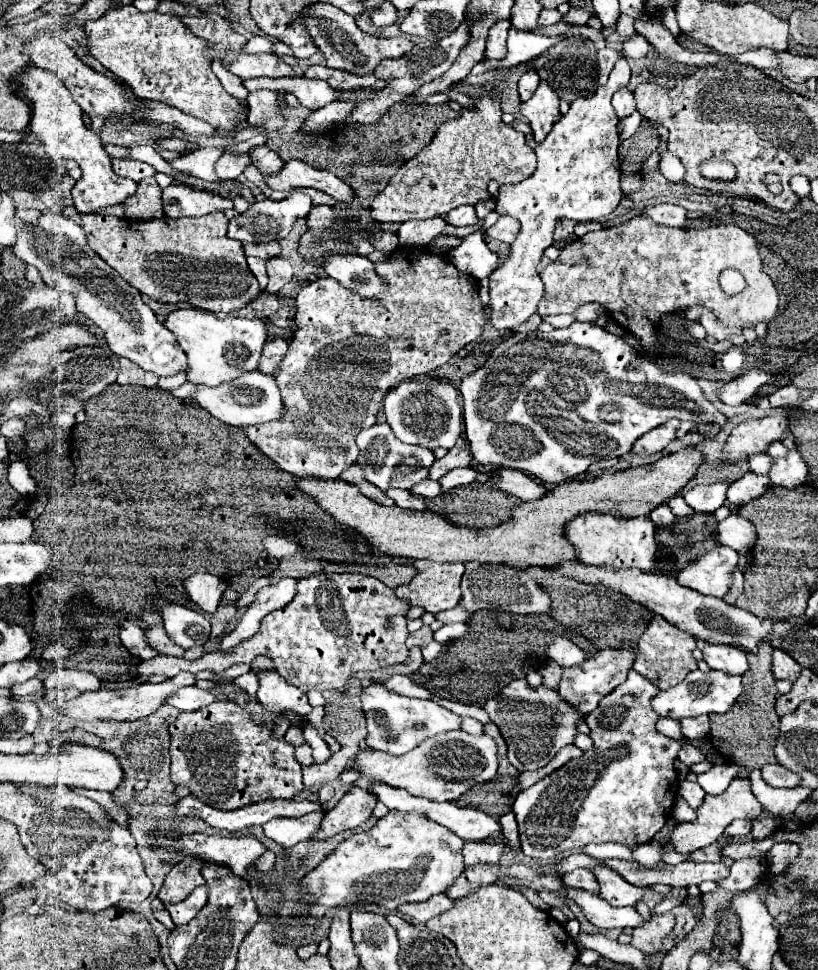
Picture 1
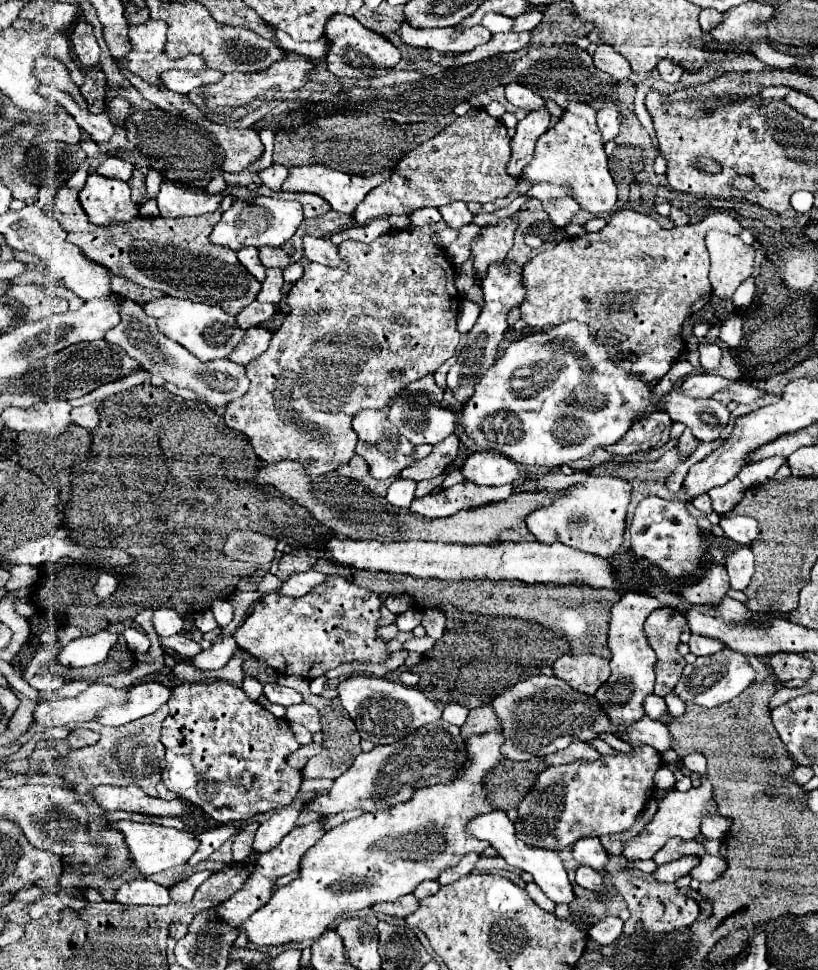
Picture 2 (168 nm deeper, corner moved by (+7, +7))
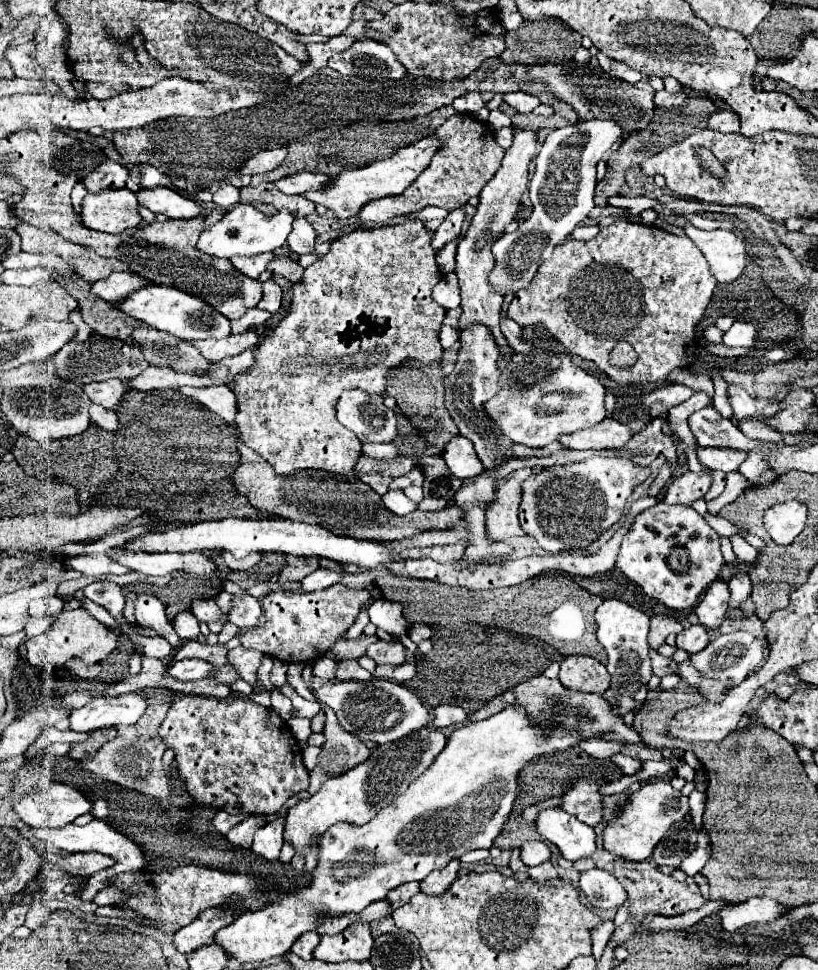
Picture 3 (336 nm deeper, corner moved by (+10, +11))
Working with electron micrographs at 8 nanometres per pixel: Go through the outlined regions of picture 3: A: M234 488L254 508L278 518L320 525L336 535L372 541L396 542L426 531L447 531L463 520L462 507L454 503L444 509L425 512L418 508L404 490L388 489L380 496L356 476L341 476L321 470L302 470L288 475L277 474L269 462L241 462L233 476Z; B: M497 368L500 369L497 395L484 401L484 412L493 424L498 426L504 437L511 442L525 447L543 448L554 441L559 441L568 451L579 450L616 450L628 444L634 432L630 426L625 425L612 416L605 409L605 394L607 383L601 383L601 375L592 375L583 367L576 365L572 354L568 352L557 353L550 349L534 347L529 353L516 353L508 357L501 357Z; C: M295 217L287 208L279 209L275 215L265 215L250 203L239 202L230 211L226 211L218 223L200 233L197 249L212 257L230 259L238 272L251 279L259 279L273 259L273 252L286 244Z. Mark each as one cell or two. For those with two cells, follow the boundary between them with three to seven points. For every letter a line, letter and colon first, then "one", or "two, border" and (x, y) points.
A: two, border (382, 496), (382, 502), (397, 514), (407, 514), (417, 508)
B: two, border (608, 415), (595, 426), (562, 434), (558, 440)
C: two, border (272, 253), (265, 251), (255, 255), (234, 255), (230, 259)

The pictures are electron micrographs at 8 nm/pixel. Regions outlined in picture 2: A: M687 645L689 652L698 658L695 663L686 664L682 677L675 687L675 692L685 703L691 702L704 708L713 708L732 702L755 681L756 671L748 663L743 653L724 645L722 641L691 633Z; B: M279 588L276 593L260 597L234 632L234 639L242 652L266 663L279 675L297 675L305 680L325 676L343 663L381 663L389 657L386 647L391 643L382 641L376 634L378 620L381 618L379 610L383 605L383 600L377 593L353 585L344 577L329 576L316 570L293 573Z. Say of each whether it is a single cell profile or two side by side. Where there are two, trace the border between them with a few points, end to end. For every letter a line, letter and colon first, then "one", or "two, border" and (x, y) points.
A: two, border (726, 647), (715, 653), (698, 657)
B: two, border (328, 575), (324, 582), (318, 584), (306, 594), (287, 596), (276, 593)

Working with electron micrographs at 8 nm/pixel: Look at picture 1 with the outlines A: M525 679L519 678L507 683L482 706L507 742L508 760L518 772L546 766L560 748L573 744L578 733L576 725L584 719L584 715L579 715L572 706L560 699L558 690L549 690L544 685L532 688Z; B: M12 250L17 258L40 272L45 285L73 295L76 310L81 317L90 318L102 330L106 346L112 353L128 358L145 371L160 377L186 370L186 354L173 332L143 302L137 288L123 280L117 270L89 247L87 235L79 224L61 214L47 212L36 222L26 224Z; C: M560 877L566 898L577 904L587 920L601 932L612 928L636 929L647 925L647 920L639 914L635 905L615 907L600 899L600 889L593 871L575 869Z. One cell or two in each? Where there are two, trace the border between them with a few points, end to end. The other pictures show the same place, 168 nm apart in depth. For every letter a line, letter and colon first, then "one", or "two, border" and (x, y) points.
A: one
B: one
C: two, border (564, 886), (582, 889), (597, 895)

